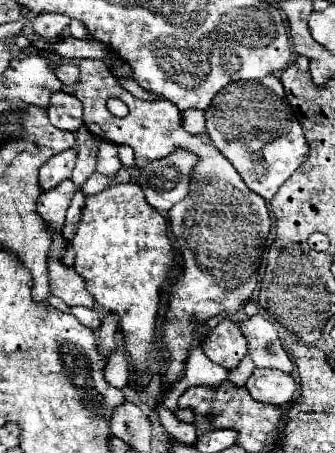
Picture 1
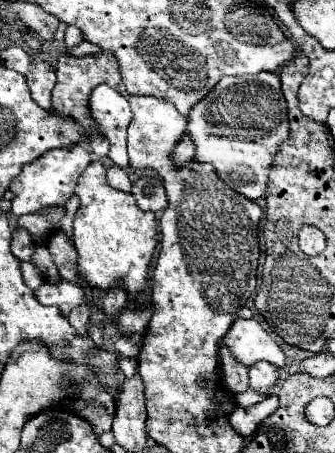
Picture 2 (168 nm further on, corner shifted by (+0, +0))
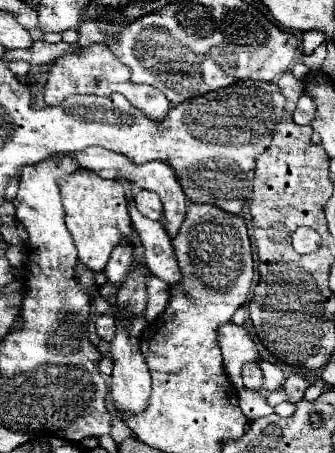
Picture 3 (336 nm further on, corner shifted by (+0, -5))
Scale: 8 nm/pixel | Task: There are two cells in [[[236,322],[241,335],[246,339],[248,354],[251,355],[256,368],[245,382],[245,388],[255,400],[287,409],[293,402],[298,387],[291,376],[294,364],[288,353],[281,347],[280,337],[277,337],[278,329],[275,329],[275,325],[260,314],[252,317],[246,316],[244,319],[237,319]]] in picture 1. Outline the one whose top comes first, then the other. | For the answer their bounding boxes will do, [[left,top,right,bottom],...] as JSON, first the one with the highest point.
[[236,314,294,374],[245,368,298,409]]

